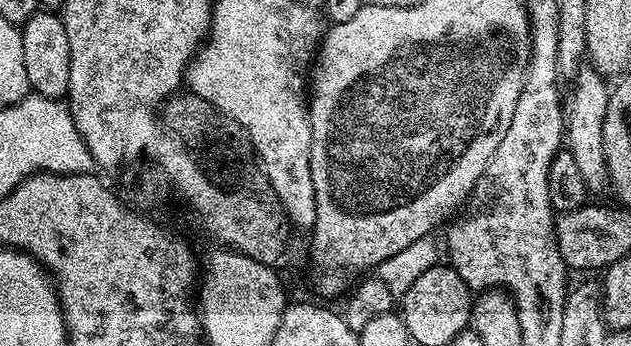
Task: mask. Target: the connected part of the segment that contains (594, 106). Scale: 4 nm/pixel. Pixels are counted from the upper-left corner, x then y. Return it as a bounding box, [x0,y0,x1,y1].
[565,63,612,195]

